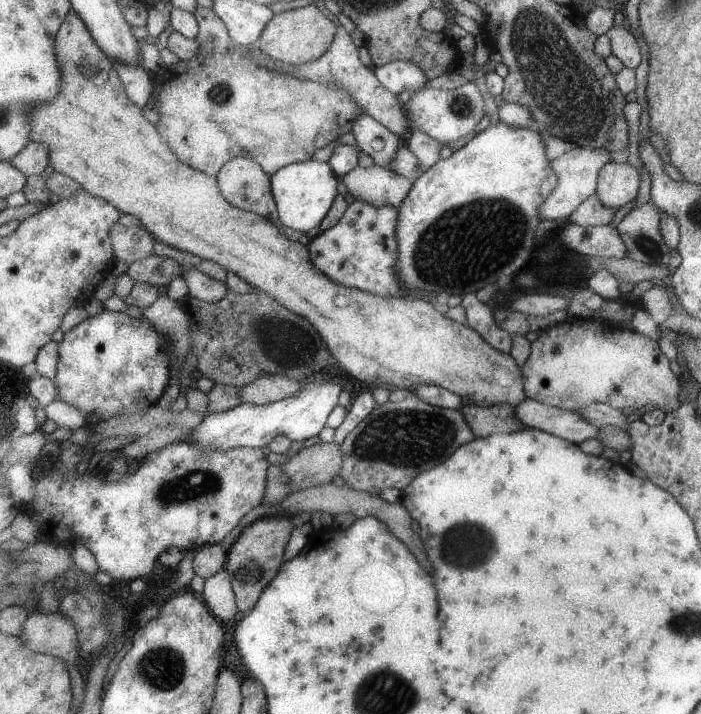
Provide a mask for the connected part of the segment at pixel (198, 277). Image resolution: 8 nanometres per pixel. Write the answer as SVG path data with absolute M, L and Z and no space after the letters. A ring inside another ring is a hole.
M196 267L182 272L188 286L188 296L197 298L207 303L220 302L228 294L225 282L214 280Z

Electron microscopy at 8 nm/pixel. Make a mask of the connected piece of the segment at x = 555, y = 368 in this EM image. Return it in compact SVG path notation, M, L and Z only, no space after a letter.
M574 316L564 319L556 326L548 327L531 343L530 358L522 367L526 376L524 390L527 390L527 396L532 400L569 411L578 411L580 408L584 409L586 404L598 402L612 406L616 410L632 408L634 412L648 405L668 414L682 406L679 400L682 383L678 376L674 376L670 363L658 342L642 336L630 326L611 324L608 320L602 322L598 319L588 320Z

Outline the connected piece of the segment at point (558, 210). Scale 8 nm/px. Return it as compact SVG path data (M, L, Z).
M576 146L571 151L551 159L552 170L556 172L556 190L546 198L546 202L540 206L540 218L542 220L560 220L562 224L567 221L572 213L586 202L592 194L597 194L599 188L599 172L613 159L610 151L604 148L582 148Z

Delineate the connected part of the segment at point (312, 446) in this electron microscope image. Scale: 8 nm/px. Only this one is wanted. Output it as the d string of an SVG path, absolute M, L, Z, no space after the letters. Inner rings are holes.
M311 441L281 468L292 491L330 484L342 468L340 444Z

